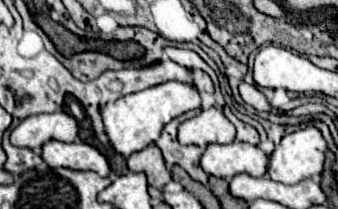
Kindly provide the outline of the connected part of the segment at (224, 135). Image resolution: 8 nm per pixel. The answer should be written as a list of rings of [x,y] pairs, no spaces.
[[[218,108],[202,110],[198,116],[182,122],[178,126],[178,142],[180,144],[230,144],[236,136],[232,122]]]

